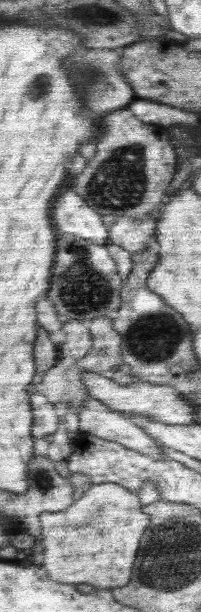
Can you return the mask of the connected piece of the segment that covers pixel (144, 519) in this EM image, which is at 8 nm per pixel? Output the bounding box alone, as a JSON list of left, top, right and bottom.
[38,483,150,590]

